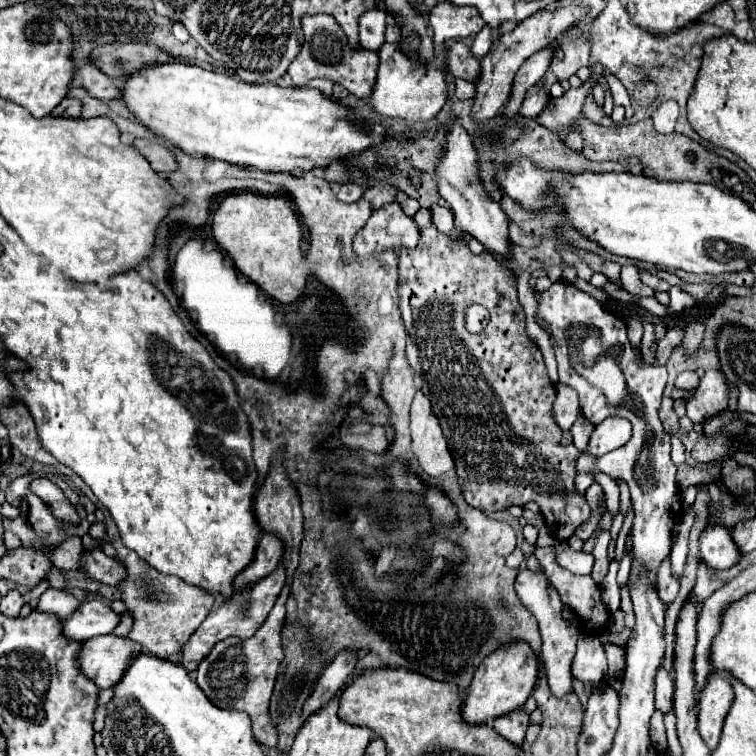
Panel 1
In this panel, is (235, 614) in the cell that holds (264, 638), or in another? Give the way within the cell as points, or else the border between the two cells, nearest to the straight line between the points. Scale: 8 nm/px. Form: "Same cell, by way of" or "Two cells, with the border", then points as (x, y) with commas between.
Two cells, with the border (192, 674), (220, 640), (225, 640), (235, 635), (240, 638), (252, 637), (267, 620), (268, 614), (272, 611), (280, 592), (285, 586)

